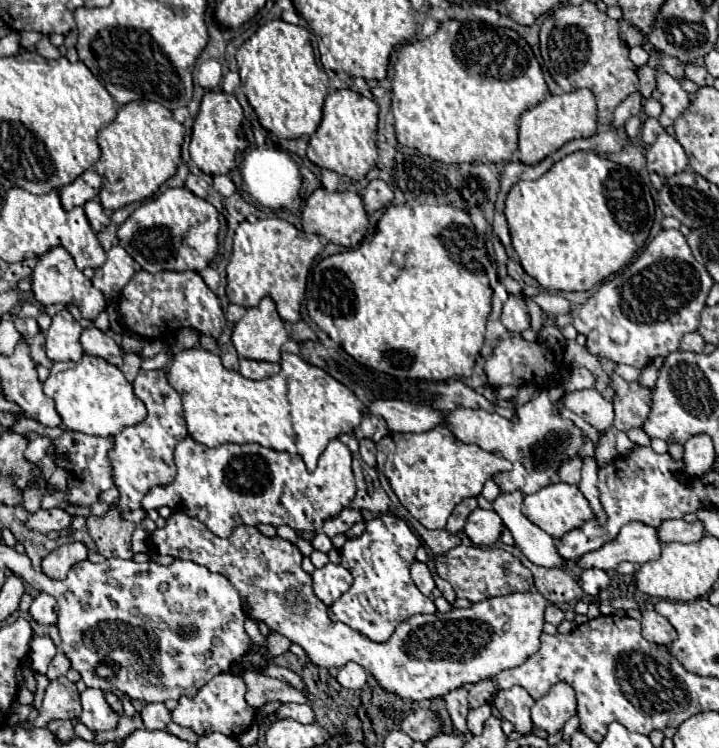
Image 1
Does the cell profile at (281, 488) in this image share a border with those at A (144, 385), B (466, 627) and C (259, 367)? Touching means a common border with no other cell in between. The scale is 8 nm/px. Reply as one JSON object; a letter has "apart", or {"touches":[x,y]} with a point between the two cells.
{"A":{"touches":[173,476]},"B":{"touches":[208,528]},"C":"apart"}

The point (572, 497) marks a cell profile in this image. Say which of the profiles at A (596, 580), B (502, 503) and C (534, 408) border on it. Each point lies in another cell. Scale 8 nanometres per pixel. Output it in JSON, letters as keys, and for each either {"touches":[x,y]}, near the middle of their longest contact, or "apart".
{"A":"apart","B":{"touches":[534,522]},"C":{"touches":[538,489]}}

